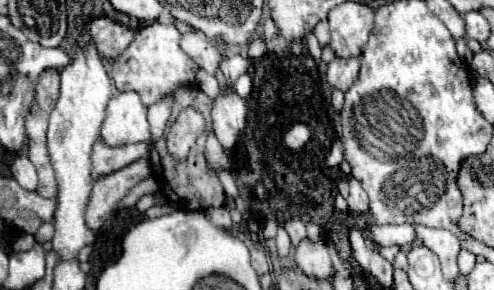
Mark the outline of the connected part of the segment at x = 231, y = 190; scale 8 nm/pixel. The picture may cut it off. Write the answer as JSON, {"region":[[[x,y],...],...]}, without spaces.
{"region":[[[221,170],[221,172],[219,172],[219,180],[221,180],[221,184],[223,184],[223,188],[225,188],[225,194],[227,194],[227,196],[231,196],[231,198],[237,198],[237,196],[239,196],[239,192],[237,192],[237,186],[235,186],[235,180],[233,180],[231,172]]]}

